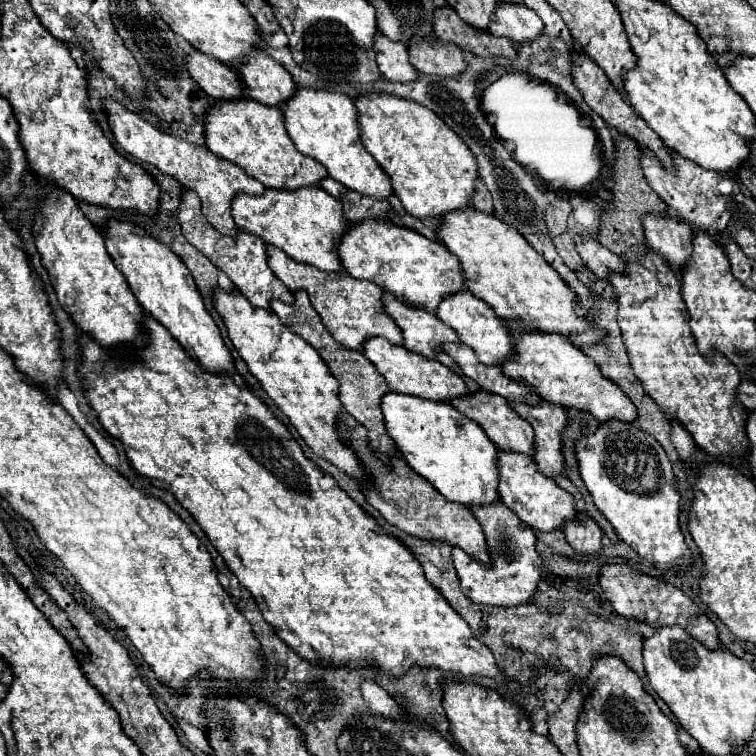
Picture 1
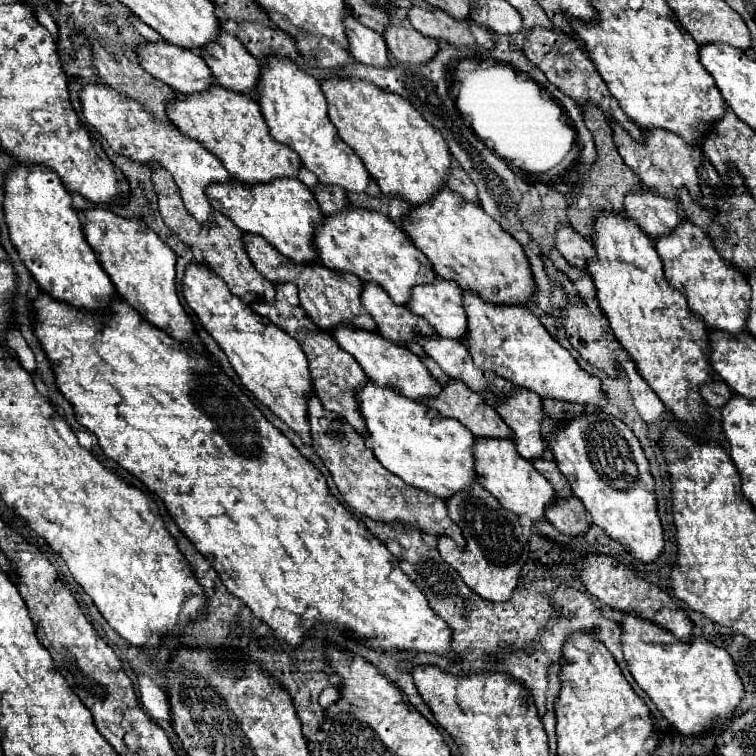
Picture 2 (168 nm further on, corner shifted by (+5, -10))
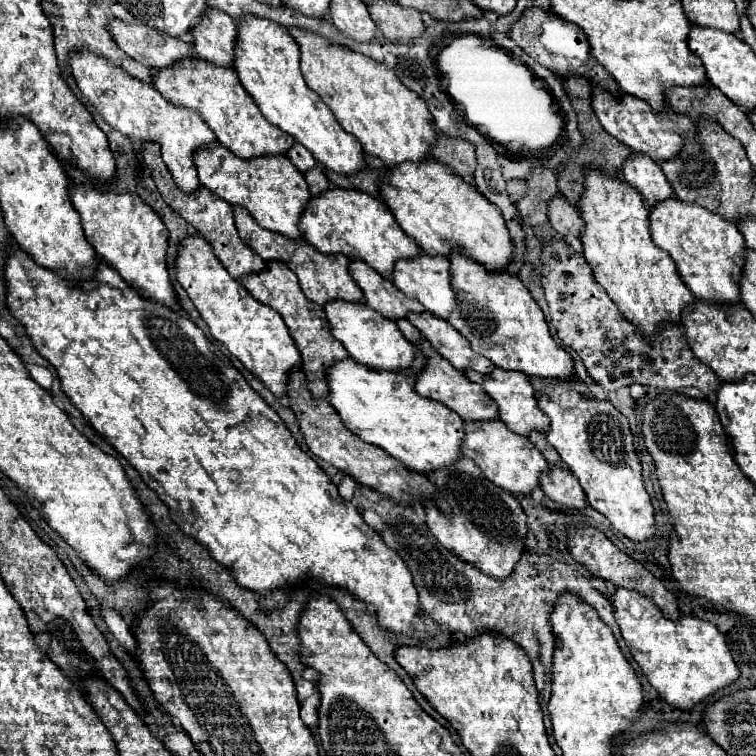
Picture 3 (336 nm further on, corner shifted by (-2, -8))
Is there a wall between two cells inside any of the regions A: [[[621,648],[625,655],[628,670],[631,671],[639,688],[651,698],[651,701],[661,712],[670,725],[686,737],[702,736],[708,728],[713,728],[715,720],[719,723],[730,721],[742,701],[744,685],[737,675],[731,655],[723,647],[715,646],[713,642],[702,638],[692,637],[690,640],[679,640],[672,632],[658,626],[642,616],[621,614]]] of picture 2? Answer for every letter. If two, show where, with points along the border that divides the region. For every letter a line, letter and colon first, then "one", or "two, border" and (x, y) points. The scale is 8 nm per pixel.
A: one

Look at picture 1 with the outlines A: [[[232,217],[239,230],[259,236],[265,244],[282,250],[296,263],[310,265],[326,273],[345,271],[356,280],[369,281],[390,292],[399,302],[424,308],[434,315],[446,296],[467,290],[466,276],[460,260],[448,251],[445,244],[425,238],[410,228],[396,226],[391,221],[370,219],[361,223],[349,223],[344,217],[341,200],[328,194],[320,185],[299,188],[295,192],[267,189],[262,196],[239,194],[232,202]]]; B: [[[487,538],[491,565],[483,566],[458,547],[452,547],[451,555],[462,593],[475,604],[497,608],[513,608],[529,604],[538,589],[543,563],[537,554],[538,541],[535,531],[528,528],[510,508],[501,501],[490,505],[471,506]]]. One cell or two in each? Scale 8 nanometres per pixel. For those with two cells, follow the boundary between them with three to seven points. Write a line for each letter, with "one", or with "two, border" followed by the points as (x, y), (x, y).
A: two, border (349, 223), (345, 234), (337, 246), (343, 270)
B: one

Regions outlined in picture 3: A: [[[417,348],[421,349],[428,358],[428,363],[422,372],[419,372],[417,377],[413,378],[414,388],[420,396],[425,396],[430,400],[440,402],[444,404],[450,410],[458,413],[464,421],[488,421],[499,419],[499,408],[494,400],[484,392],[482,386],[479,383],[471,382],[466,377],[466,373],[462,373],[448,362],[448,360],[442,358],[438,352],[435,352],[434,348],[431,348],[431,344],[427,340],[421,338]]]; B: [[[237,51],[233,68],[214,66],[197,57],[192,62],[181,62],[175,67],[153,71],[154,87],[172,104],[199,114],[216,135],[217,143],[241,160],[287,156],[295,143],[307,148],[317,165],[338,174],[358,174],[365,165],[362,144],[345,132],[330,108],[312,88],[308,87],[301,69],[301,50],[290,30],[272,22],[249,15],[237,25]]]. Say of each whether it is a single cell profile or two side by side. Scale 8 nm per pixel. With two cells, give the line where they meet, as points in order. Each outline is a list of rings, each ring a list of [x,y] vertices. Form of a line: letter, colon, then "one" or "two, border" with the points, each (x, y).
A: one
B: two, border (233, 68), (239, 77), (239, 81), (261, 113), (271, 123), (285, 131), (295, 142)

